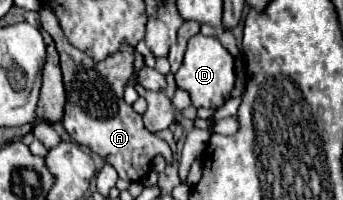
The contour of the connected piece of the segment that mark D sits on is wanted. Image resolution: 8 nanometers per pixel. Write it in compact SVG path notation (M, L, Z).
M203 34L191 36L185 50L183 64L175 74L175 82L177 82L177 88L189 92L195 108L223 106L235 84L233 56L221 46L221 42L215 36L203 36Z

